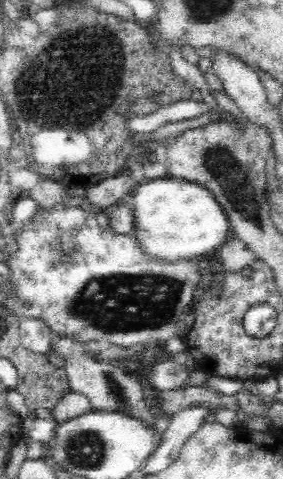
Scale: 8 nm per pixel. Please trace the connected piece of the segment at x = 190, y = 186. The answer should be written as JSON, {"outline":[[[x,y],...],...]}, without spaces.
{"outline":[[[177,178],[146,181],[130,199],[136,210],[136,232],[141,244],[156,257],[176,261],[203,255],[233,236],[228,212],[206,186]]]}

